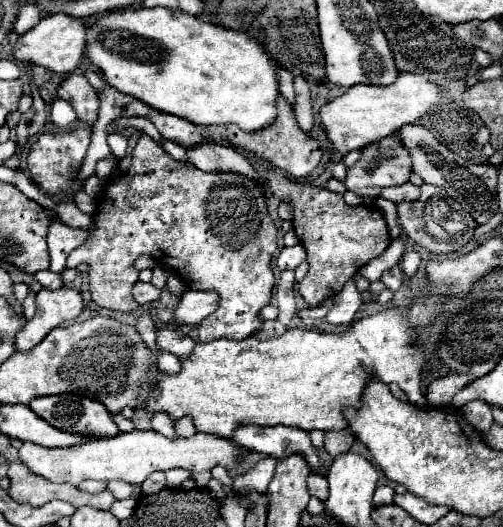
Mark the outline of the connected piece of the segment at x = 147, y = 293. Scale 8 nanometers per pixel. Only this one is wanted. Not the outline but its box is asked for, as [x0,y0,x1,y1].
[133,282,161,304]

